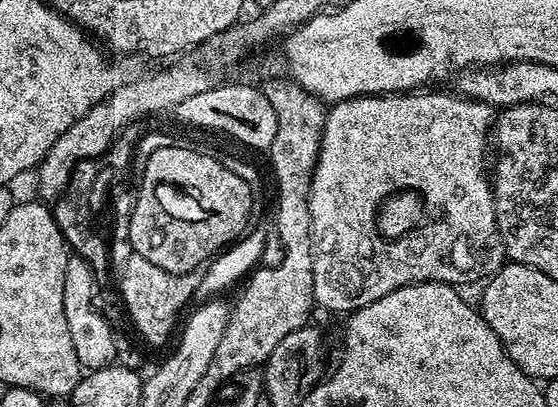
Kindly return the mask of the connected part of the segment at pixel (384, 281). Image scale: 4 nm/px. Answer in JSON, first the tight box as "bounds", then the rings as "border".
{"bounds":[310,92,507,311],"border":[[[407,92],[404,94],[376,94],[360,98],[349,98],[343,102],[335,102],[326,111],[326,123],[322,129],[322,143],[318,148],[318,162],[314,166],[314,175],[310,181],[310,215],[314,221],[314,292],[319,299],[326,298],[326,306],[330,310],[356,311],[361,306],[372,304],[380,300],[380,296],[388,296],[401,286],[411,286],[414,282],[442,282],[453,286],[461,286],[464,282],[481,280],[493,277],[493,274],[501,270],[507,261],[506,249],[502,246],[502,237],[496,224],[496,208],[494,207],[494,187],[491,175],[488,173],[488,160],[486,164],[486,144],[488,148],[488,135],[492,130],[492,123],[496,118],[495,111],[486,102],[475,102],[472,98],[463,98],[457,93],[451,94],[422,94],[426,92]]]}

